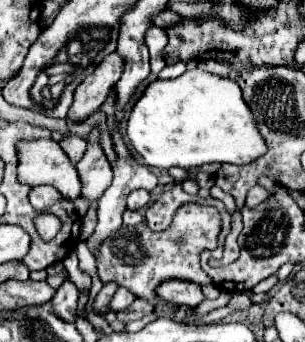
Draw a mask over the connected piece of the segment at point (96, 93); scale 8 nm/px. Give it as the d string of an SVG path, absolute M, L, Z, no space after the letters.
M111 52L109 56L105 56L105 60L75 90L75 98L67 118L79 122L79 120L85 120L89 114L93 114L107 100L109 90L121 78L123 64L125 60L117 52Z

